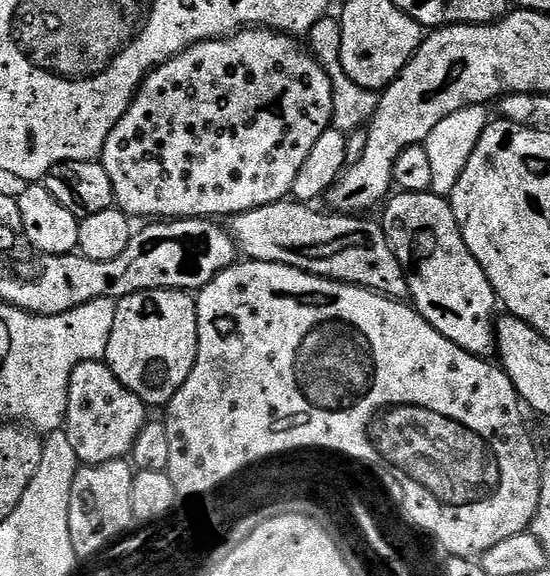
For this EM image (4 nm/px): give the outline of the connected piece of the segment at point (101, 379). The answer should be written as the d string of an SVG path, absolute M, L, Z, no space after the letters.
M105 361L85 362L72 372L64 429L81 465L95 466L125 459L148 420L146 413L146 403L116 380Z

